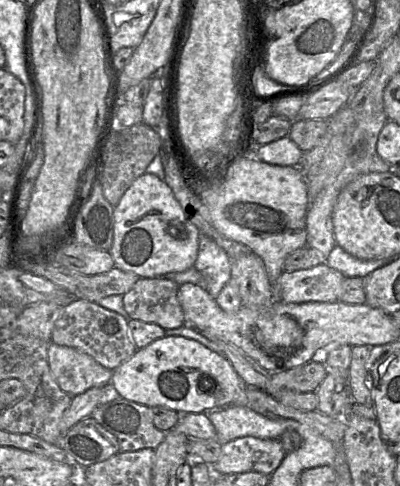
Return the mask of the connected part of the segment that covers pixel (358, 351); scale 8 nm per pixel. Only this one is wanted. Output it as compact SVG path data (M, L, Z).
M355 345L351 347L349 387L354 403L372 403L372 394L366 369L366 360L370 347L367 345Z

